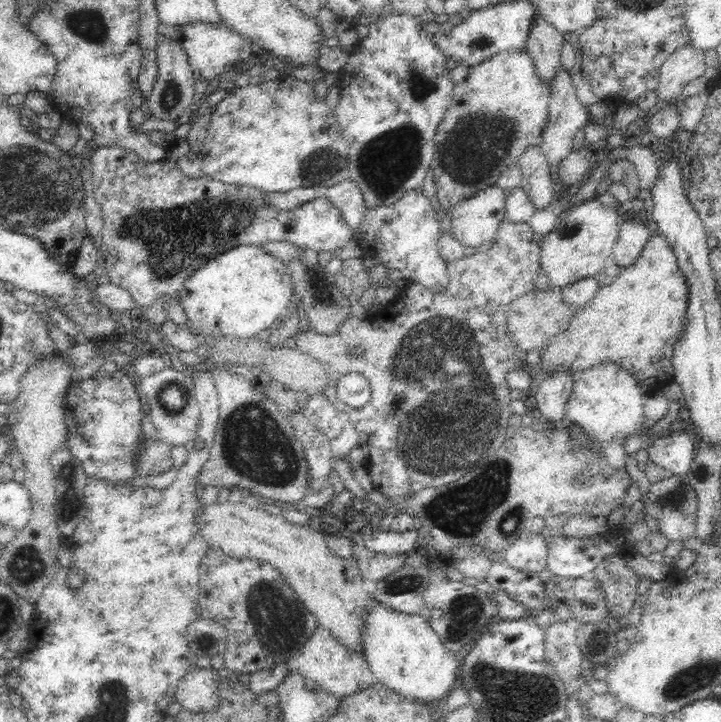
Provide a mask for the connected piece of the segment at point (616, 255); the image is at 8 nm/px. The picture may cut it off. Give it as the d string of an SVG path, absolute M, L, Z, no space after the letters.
M627 217L618 230L610 262L621 268L630 266L640 256L652 234L643 221Z

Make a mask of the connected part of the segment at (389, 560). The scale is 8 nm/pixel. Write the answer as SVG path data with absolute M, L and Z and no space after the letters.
M361 536L353 539L353 559L357 561L360 574L366 580L378 582L396 573L405 565L403 556L387 556L382 553L374 553L364 547Z

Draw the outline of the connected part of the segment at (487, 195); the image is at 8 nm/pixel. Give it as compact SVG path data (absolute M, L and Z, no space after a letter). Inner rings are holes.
M497 184L478 191L469 199L464 199L456 205L451 211L450 233L459 240L464 247L477 249L486 241L492 240L497 233L498 225L504 221L505 218L505 190L500 188Z

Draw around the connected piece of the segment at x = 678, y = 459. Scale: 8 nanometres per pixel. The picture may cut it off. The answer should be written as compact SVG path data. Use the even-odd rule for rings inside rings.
M672 432L650 443L647 452L649 463L679 477L686 476L697 450L696 442L686 432Z

